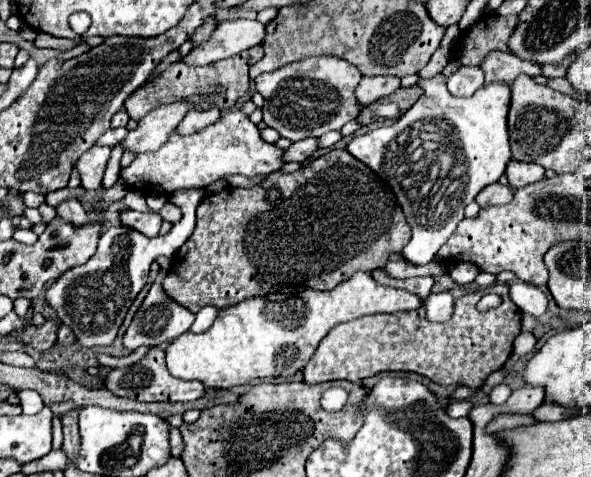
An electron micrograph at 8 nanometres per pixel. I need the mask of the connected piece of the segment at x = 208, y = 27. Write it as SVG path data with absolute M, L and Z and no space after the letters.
M214 18L206 20L206 24L198 28L196 36L192 36L192 42L194 42L194 46L200 46L204 40L208 40L208 36L214 32L214 28L216 28L216 20L214 20Z

